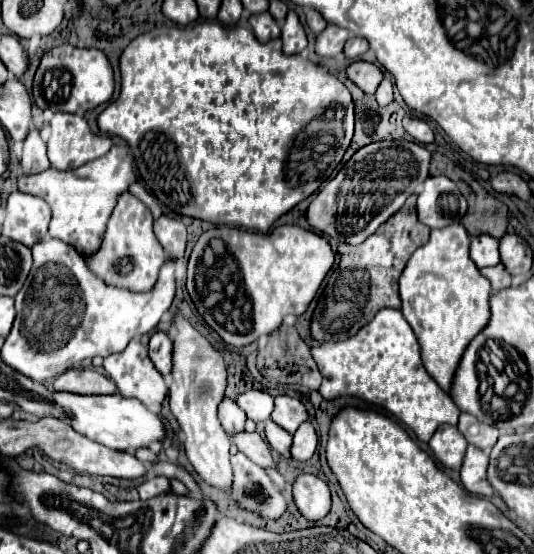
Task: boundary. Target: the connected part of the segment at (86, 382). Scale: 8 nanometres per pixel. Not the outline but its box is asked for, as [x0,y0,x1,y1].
[52,369,116,395]

